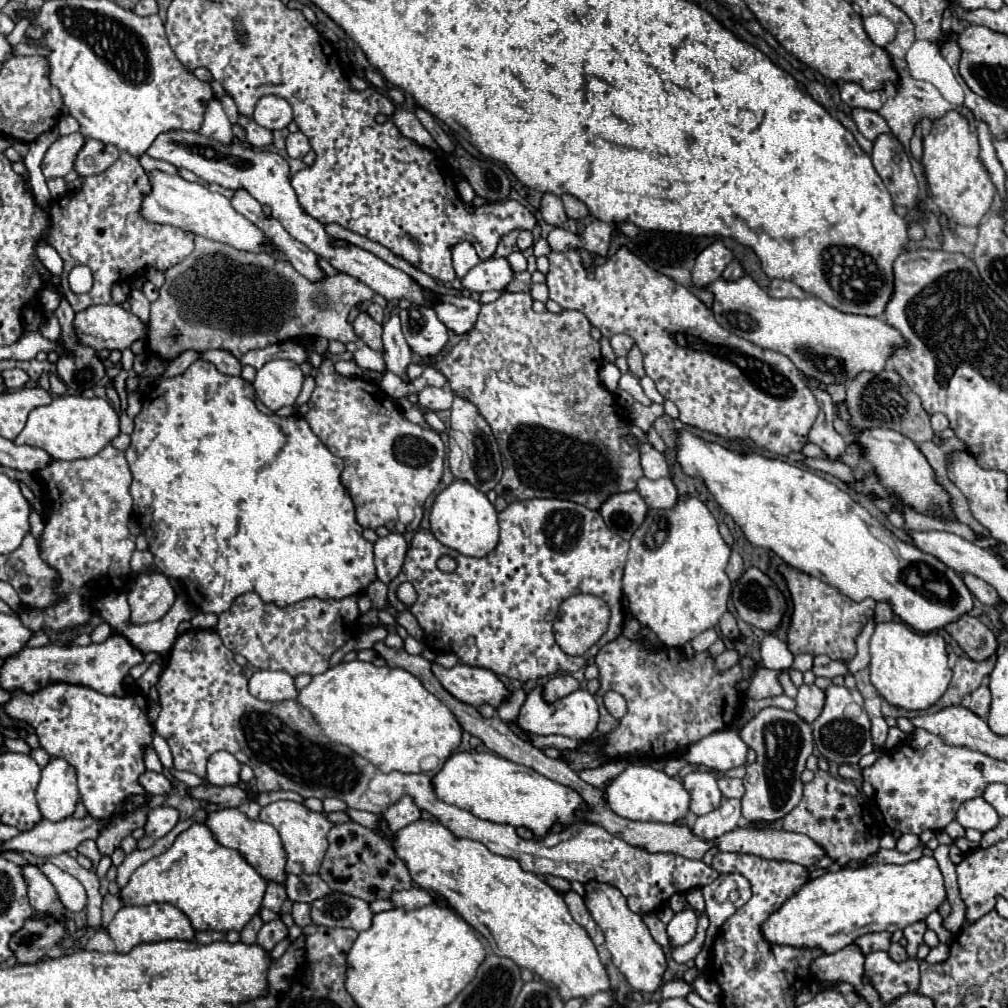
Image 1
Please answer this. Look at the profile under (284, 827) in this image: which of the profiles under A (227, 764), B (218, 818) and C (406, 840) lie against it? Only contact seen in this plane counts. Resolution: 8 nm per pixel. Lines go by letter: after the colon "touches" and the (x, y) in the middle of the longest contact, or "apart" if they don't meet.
A: apart
B: touches (280, 841)
C: apart

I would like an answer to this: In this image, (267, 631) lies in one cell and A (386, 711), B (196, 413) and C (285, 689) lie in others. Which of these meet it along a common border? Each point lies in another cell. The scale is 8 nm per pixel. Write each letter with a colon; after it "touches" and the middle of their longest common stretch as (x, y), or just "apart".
A: touches (319, 673)
B: touches (285, 605)
C: touches (275, 670)

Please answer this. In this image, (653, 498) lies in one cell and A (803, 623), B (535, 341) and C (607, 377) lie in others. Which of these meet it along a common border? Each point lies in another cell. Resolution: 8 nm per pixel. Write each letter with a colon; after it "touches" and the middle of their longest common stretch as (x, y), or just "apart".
A: apart
B: touches (638, 479)
C: apart

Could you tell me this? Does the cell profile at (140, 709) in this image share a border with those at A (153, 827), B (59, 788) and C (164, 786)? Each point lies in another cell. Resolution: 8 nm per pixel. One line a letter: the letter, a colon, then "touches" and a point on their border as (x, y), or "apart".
A: touches (146, 818)
B: touches (75, 772)
C: touches (139, 783)

